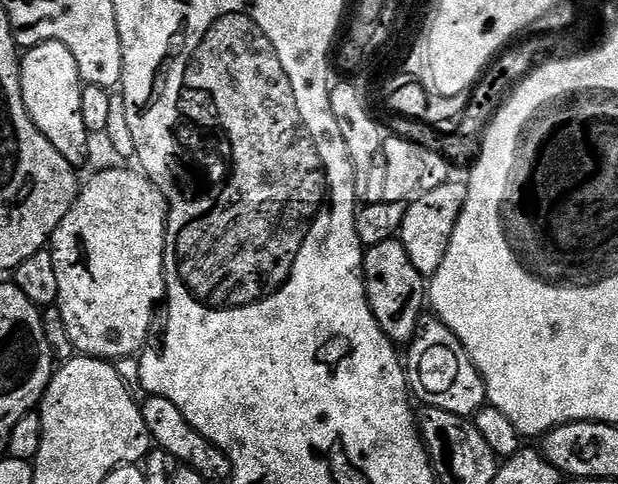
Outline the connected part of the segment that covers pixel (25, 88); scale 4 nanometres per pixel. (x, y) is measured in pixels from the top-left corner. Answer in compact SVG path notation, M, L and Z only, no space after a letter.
M41 43L29 48L21 56L22 96L30 119L44 133L44 137L56 147L56 153L67 159L71 165L79 165L86 159L86 146L92 136L84 125L80 113L80 97L84 86L76 57L59 43Z

